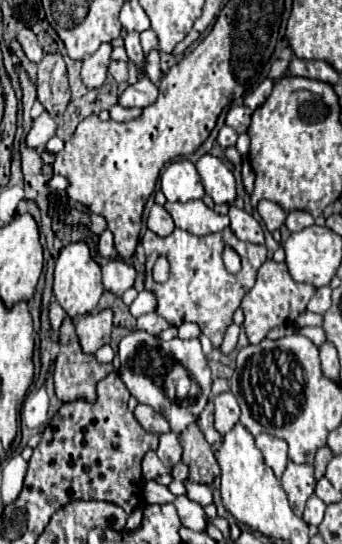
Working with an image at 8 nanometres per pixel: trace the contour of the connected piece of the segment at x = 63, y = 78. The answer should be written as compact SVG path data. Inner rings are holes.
M46 54L38 64L38 74L40 82L36 82L37 99L44 104L44 108L50 114L62 114L70 102L68 74L62 54Z

